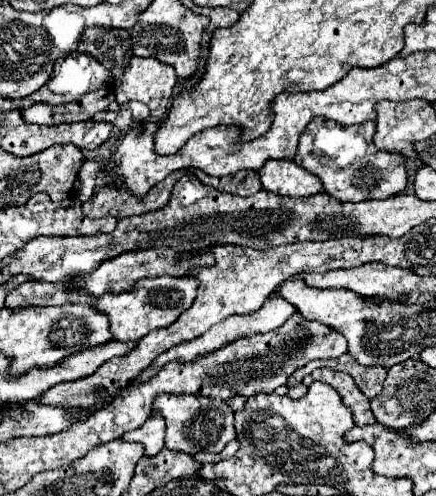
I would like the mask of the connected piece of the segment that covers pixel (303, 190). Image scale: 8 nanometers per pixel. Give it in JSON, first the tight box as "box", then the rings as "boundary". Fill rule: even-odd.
{"box":[260,160,322,196],"boundary":[[[268,160],[260,170],[264,190],[280,196],[312,196],[322,192],[322,182],[294,160]]]}

